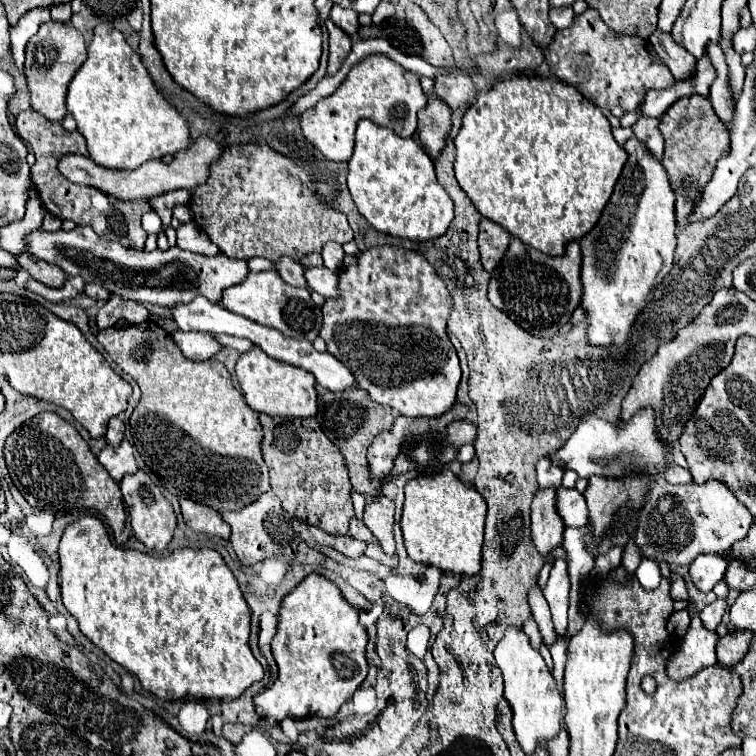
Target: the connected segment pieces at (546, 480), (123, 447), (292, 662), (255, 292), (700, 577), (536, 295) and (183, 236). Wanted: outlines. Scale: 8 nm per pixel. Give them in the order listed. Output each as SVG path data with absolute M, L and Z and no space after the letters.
M549 456L539 458L539 462L537 462L537 482L539 482L539 486L561 486L561 478L563 478L563 468L553 464L549 460Z
M123 440L119 446L105 446L97 460L103 464L103 468L111 474L111 478L115 482L119 482L125 474L133 474L137 472L137 462L133 456L133 448L127 440Z
M317 572L305 576L281 602L279 630L271 642L273 658L279 664L279 676L271 688L259 692L253 698L257 712L273 718L275 722L281 722L285 718L301 720L301 718L311 718L311 716L333 718L337 710L347 700L351 700L353 692L361 686L361 682L367 676L365 646L367 646L367 632L359 624L357 608L351 606L341 596L341 590L337 588L337 584Z
M249 272L247 278L235 286L229 286L221 294L221 304L235 314L251 318L257 324L265 324L283 332L285 336L305 338L313 342L321 330L321 308L311 300L307 288L295 288L281 280L277 272Z
M699 554L691 564L691 578L701 592L709 592L719 580L723 580L729 562L721 554Z
M511 238L505 256L491 272L487 298L529 334L553 338L559 328L571 320L573 310L581 304L581 258L577 242L567 244L565 256L545 256L539 250L525 246L521 240Z
M193 222L181 224L181 234L177 234L177 246L189 252L199 252L205 256L217 256L219 248L209 240L203 230L197 230Z

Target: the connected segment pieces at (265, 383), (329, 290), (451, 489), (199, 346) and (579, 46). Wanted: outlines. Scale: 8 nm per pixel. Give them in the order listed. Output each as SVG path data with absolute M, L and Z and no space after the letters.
M253 346L249 352L241 354L235 370L245 402L253 410L269 416L289 416L289 418L311 418L317 414L319 406L317 406L315 378L307 370L269 358L259 346Z
M325 266L321 268L309 268L305 270L305 278L309 282L309 288L319 292L323 298L337 298L339 296L339 274L327 270Z
M451 470L413 478L405 486L405 506L401 516L405 548L415 562L463 576L477 574L481 570L485 516L485 498L473 486L463 484Z
M177 330L171 338L189 360L209 360L223 348L211 334L185 334Z
M593 8L575 16L569 28L555 32L553 42L545 50L545 60L553 76L577 86L577 90L601 110L621 106L625 112L637 112L647 90L665 90L675 84L673 74L669 74L669 68L653 54L649 42L637 36L617 34Z

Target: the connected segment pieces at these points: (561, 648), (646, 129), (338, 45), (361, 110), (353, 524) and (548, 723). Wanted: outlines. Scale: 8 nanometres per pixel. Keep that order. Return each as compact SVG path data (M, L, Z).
M557 640L553 644L551 650L551 656L553 656L553 662L555 662L555 668L553 668L553 676L559 684L563 684L563 672L565 672L565 658L567 658L567 640Z
M641 116L637 118L637 122L633 124L633 134L637 140L645 142L647 148L651 150L651 154L661 160L663 158L663 136L659 132L659 118L649 118L649 116Z
M327 20L327 30L329 30L329 66L327 66L327 76L333 76L341 68L343 60L349 56L353 38L349 38L331 20Z
M373 54L351 68L335 94L319 100L313 108L305 110L299 120L305 138L317 146L329 160L349 160L353 154L353 140L357 122L363 118L375 124L393 128L401 138L411 138L417 130L417 112L427 104L421 90L419 76L401 68L397 62L383 54Z
M353 516L351 522L349 522L349 536L357 538L357 540L363 540L363 542L371 542L371 540L373 540L371 530L363 524L363 520L357 520L355 516Z
M507 628L503 640L495 646L495 660L503 672L505 698L513 706L513 728L525 754L533 754L537 744L555 738L561 728L561 706L563 700L553 684L553 676L543 656L531 648L529 638L523 630Z

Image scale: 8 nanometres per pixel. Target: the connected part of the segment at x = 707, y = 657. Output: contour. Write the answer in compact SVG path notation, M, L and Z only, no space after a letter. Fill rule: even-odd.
M689 602L689 612L691 612L691 626L683 636L679 650L673 654L667 666L669 676L677 680L689 678L695 674L695 670L717 664L715 654L715 644L719 642L717 632L711 632L703 626L693 602Z

